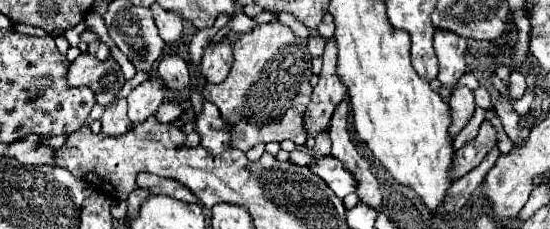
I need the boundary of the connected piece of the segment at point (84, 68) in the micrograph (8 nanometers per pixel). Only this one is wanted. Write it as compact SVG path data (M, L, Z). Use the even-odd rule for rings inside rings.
M81 53L67 71L67 83L71 87L87 85L93 93L107 91L115 95L125 85L125 77L113 57L101 61L89 53Z

